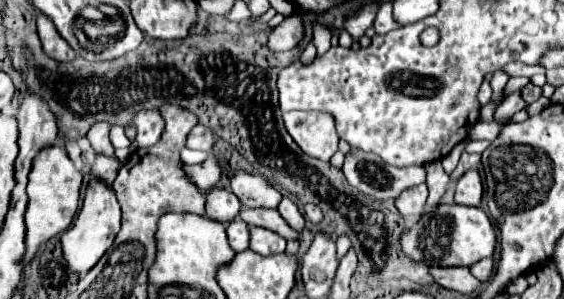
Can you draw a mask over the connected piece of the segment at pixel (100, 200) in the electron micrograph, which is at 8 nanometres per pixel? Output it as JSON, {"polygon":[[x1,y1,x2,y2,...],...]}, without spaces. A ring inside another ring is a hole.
{"polygon":[[92,179,88,183,84,205,76,221,62,235,62,249,64,249,64,259,68,261,68,267,76,273,90,271,98,263,98,259,110,249,118,231,120,231,120,203,116,199,116,191,112,189,112,185,106,185,100,179]]}

